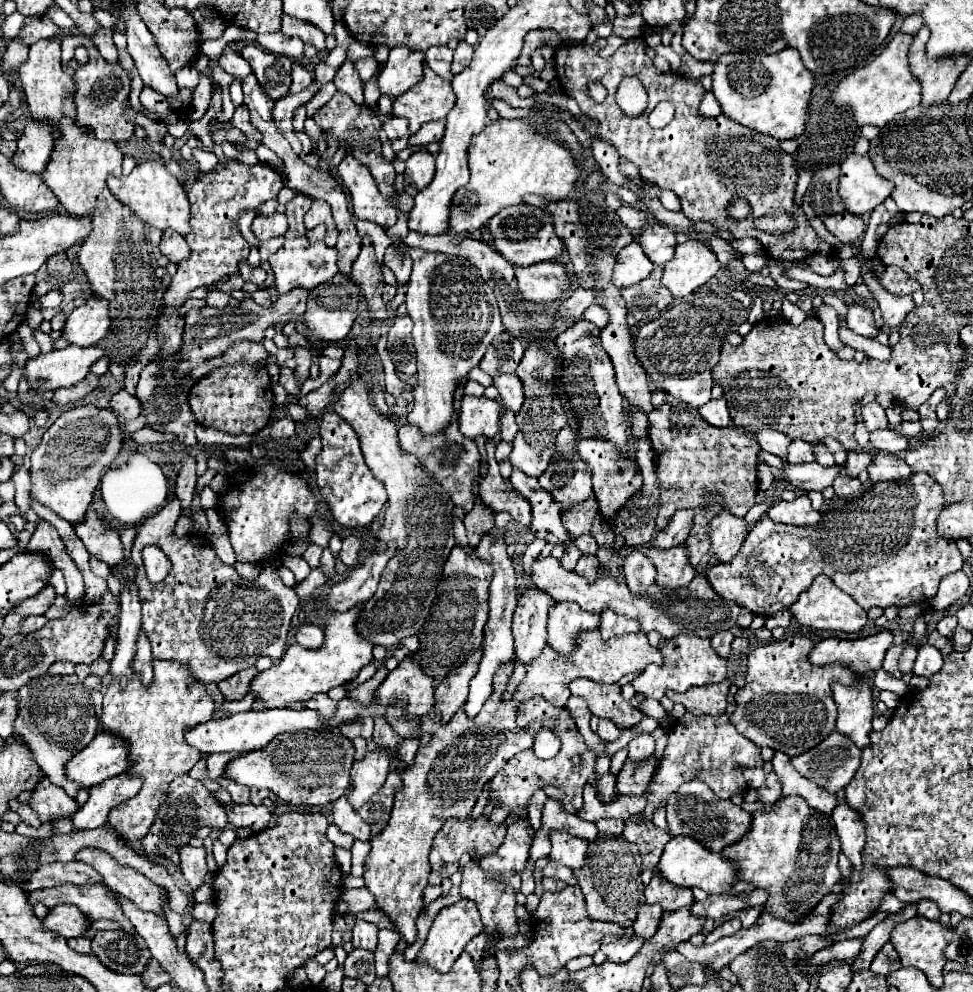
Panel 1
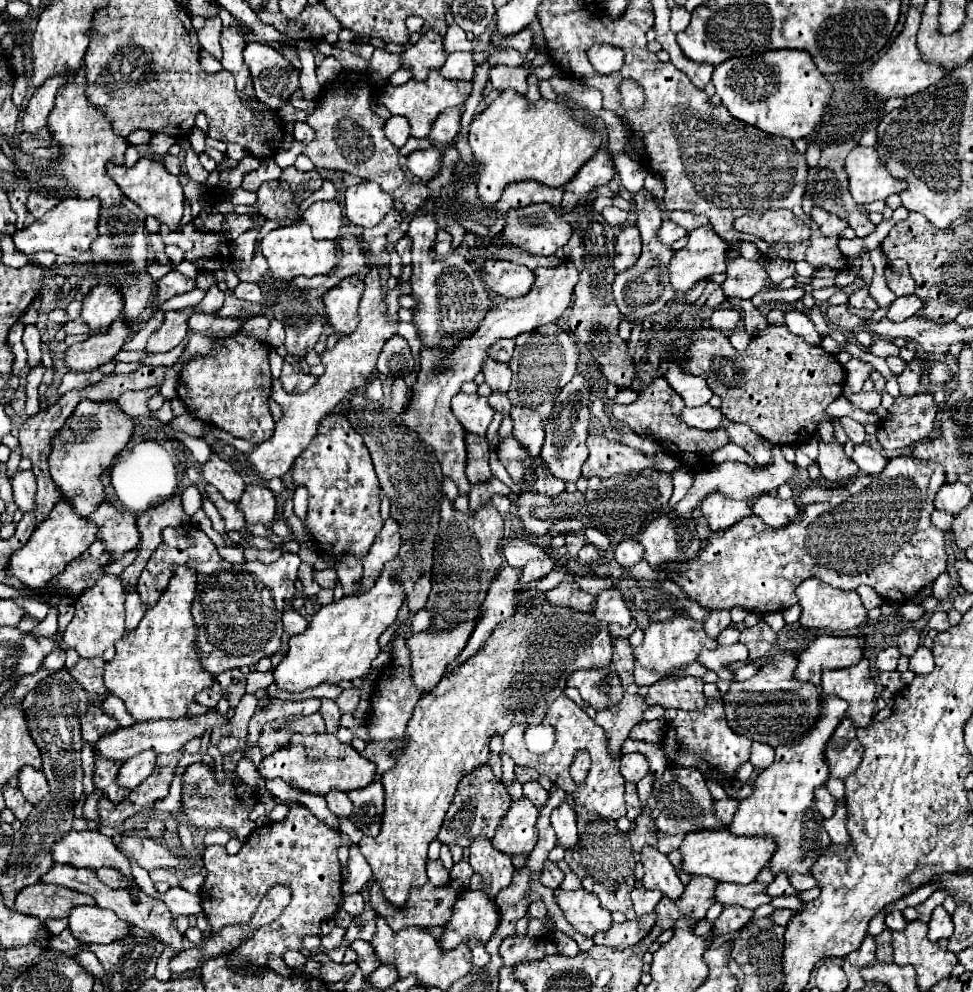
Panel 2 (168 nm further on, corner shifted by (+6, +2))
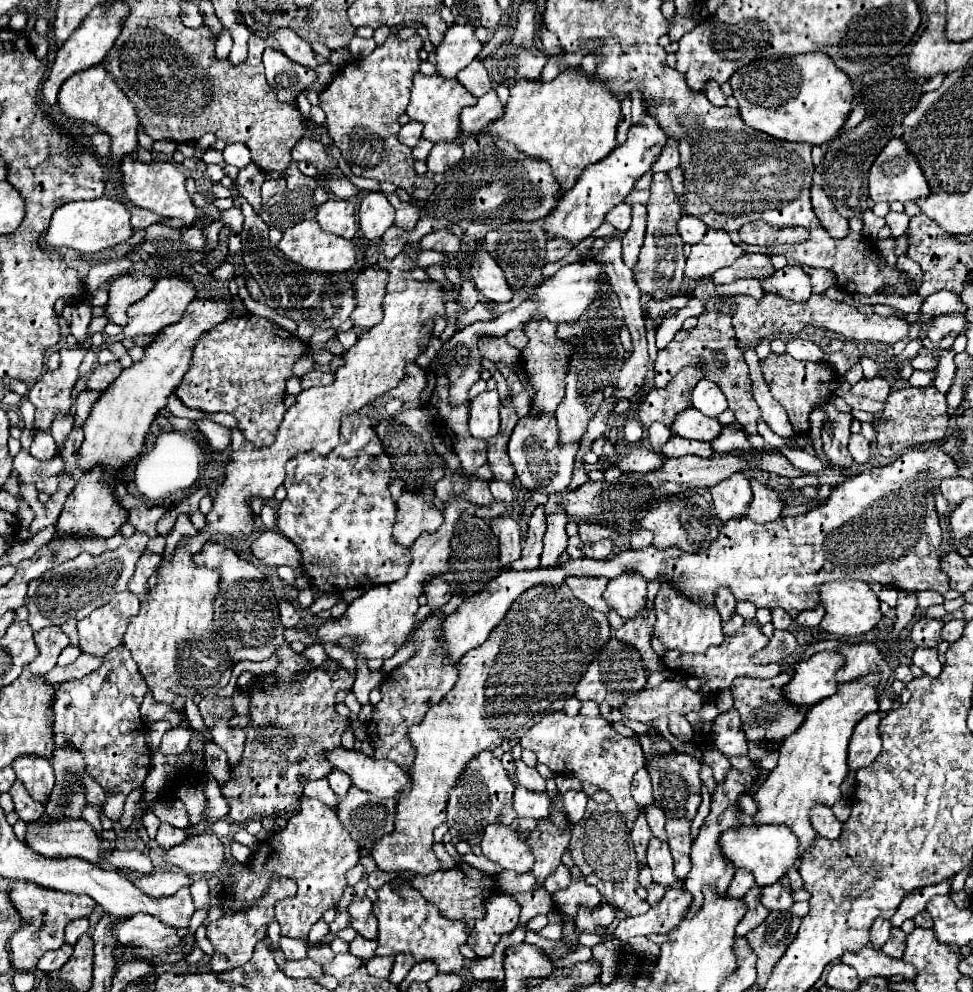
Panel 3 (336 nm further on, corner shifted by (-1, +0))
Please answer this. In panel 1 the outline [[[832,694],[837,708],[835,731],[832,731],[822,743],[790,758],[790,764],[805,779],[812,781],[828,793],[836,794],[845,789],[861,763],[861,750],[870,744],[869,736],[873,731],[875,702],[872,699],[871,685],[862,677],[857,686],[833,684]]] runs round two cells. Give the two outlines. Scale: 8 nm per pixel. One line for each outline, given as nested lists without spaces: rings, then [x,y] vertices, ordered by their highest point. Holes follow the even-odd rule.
[[[860,677],[857,686],[833,684],[831,689],[837,708],[835,730],[845,737],[849,737],[849,740],[853,741],[853,745],[856,745],[857,749],[864,750],[870,744],[869,736],[873,731],[873,719],[876,716],[876,701],[872,699],[871,685]]]
[[[836,730],[832,731],[822,743],[804,751],[804,753],[790,758],[790,764],[796,772],[799,773],[805,779],[812,781],[825,789],[828,793],[836,794],[840,789],[845,789],[850,784],[850,780],[858,766],[861,763],[861,750],[857,749],[856,745],[853,745],[853,741],[849,740],[849,737],[838,733]]]

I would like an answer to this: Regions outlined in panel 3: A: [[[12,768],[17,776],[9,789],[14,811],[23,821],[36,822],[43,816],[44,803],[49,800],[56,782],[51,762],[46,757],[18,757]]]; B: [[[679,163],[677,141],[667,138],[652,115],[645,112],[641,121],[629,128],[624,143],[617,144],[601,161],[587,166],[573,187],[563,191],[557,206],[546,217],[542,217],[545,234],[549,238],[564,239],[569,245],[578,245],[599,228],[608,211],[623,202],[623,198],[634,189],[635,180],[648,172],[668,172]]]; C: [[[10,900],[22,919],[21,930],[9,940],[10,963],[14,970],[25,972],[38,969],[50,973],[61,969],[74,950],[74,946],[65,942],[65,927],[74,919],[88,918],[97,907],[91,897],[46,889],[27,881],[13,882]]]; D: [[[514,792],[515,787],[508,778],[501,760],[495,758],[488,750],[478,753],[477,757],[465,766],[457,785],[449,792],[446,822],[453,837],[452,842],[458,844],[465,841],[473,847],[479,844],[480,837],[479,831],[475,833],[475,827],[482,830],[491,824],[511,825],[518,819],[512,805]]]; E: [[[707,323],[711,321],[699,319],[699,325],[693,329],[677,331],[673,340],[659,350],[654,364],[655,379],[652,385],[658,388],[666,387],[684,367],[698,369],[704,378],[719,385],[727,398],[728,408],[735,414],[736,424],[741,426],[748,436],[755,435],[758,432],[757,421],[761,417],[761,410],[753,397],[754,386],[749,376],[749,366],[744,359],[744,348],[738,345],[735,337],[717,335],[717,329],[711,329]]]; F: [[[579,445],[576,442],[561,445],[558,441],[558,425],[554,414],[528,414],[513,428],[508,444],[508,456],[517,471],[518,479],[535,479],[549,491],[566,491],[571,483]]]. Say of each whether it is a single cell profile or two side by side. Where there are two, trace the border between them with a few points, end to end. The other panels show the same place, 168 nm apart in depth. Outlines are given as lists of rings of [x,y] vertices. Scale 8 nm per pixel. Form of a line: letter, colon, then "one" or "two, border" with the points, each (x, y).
A: two, border (17, 780), (35, 800), (43, 804)
B: two, border (667, 138), (658, 157), (652, 163), (650, 171)
C: two, border (64, 941), (58, 948), (48, 950), (38, 960), (36, 968)
D: one
E: one
F: one

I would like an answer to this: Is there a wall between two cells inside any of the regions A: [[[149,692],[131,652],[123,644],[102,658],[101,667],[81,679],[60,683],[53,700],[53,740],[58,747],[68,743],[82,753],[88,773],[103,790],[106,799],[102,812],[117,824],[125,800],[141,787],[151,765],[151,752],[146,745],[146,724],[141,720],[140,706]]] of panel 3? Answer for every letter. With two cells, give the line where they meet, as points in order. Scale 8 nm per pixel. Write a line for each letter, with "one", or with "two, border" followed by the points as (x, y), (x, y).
A: one

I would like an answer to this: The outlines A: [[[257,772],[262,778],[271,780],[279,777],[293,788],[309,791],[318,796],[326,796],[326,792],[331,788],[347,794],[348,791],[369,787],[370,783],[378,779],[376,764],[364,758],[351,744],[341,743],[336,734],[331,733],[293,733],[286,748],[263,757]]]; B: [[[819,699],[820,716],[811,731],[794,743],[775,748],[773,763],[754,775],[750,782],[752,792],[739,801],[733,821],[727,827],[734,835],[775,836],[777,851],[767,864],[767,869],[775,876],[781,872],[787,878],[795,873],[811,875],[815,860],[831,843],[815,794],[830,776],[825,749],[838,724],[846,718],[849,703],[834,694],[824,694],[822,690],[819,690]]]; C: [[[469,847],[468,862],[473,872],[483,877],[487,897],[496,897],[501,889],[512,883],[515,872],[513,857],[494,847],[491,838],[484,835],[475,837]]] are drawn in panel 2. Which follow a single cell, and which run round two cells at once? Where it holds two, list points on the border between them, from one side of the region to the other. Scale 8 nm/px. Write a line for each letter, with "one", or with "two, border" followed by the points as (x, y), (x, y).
A: one
B: one
C: one

